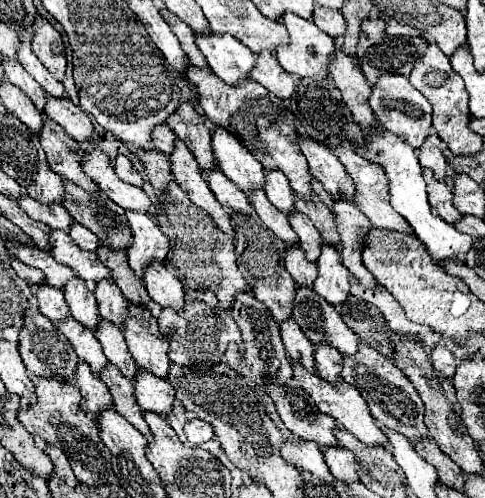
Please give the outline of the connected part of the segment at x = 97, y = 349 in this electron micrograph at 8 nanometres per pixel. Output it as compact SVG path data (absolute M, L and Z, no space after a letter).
M72 317L60 321L56 327L60 329L60 333L64 333L68 337L72 347L76 349L76 355L92 367L94 375L98 375L102 371L104 363L108 363L108 359L104 357L102 347L98 343L98 339L94 337L94 333L88 331L88 327L84 327L82 323L76 323Z

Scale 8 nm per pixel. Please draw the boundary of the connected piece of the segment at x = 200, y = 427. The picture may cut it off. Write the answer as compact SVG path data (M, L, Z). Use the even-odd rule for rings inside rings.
M190 419L186 425L184 425L184 435L186 439L192 443L192 445L200 445L204 441L210 441L214 437L214 431L212 431L212 425L208 425L206 421L200 421L200 419Z

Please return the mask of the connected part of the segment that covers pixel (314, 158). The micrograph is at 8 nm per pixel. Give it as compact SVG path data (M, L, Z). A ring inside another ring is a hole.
M300 133L300 149L308 159L310 173L334 199L348 199L354 195L352 179L344 171L342 163L324 145L318 145L308 135Z

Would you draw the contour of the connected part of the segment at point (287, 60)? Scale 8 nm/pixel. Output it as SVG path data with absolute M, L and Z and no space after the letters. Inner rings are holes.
M284 13L282 23L286 25L290 41L276 49L280 65L298 77L326 79L328 61L334 53L334 39L294 13Z

